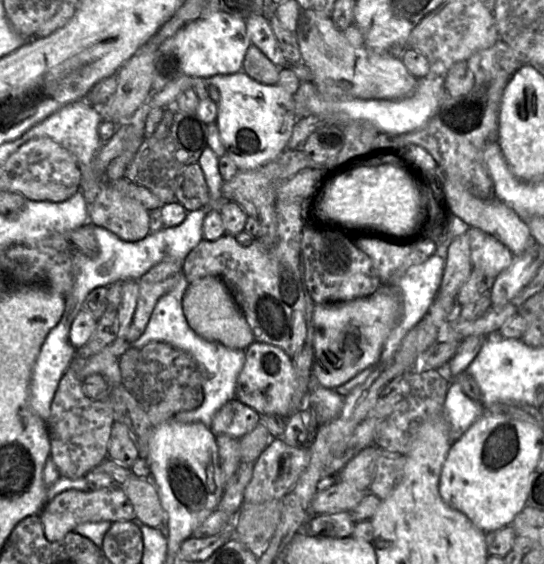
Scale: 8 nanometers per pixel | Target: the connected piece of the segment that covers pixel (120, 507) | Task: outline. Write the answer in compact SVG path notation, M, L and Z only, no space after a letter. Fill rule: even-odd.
M118 484L100 490L62 492L47 502L39 516L45 536L49 541L61 540L68 532L74 531L75 527L83 522L134 521L136 518L132 503Z

